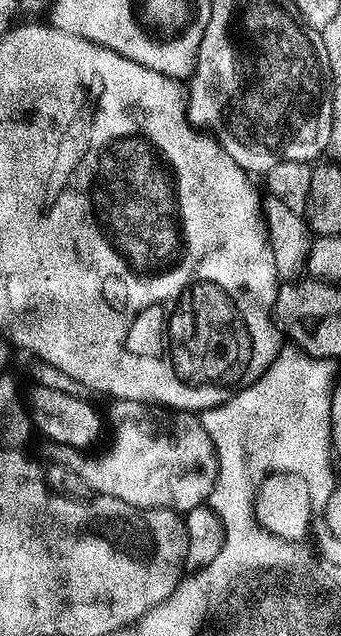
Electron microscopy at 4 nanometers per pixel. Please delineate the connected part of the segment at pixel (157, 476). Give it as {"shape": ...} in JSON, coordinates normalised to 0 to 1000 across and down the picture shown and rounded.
{"shape":[[[331,629],[326,635],[317,656],[311,649],[311,668],[328,673],[328,695],[308,712],[243,719],[252,715],[238,708],[164,700],[150,723],[226,742],[273,777],[331,781],[399,800],[513,800],[519,807],[548,810],[569,797],[601,792],[645,744],[645,726],[633,723],[633,704],[584,654],[563,646],[504,646],[490,651],[490,662],[466,642],[416,631]]]}

